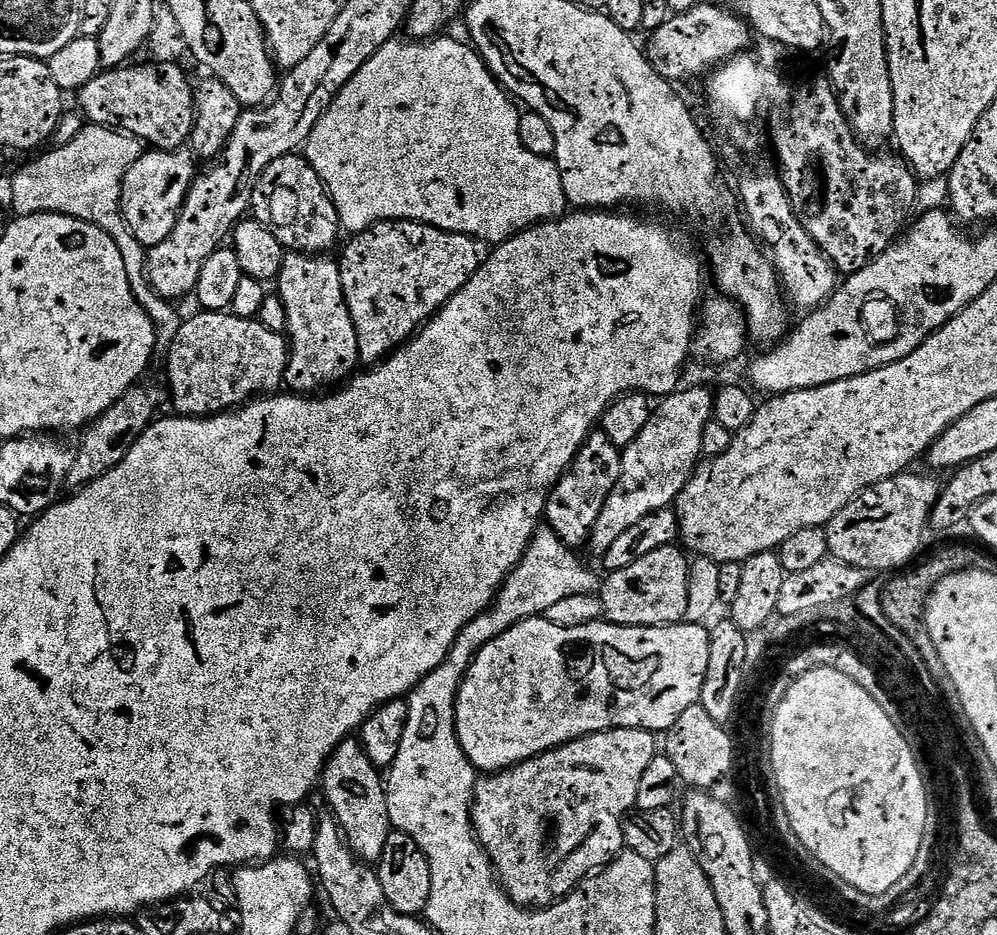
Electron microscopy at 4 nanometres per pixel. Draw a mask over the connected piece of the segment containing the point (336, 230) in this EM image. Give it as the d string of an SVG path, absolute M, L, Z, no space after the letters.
M300 154L280 157L269 164L256 184L250 208L288 252L324 254L342 236L334 202L328 197L318 174Z

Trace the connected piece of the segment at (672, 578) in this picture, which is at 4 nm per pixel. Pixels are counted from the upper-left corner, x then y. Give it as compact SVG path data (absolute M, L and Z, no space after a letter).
M672 542L663 544L658 550L650 550L650 554L638 558L638 562L607 573L599 594L604 607L603 619L609 624L631 628L661 628L667 624L685 623L690 560L685 549L676 546Z

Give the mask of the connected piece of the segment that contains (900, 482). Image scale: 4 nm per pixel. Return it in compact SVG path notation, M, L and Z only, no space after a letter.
M909 470L859 492L826 525L829 557L862 568L868 574L907 569L917 559L916 551L924 540L932 507L941 493L941 481L932 476L919 476L916 470Z

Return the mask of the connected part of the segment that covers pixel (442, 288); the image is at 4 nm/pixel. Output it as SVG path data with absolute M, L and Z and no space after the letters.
M383 220L381 224L375 224L372 228L367 228L364 232L355 233L352 240L344 248L344 257L339 257L340 277L342 278L342 290L344 291L344 300L350 310L350 318L355 320L356 333L358 334L358 354L360 355L360 364L364 366L375 366L381 360L392 355L401 344L407 344L441 308L447 300L451 298L466 282L476 273L476 269L482 263L482 255L478 249L477 241L470 236L463 236L457 232L447 232L441 228L435 228L429 224L419 224L417 220Z

